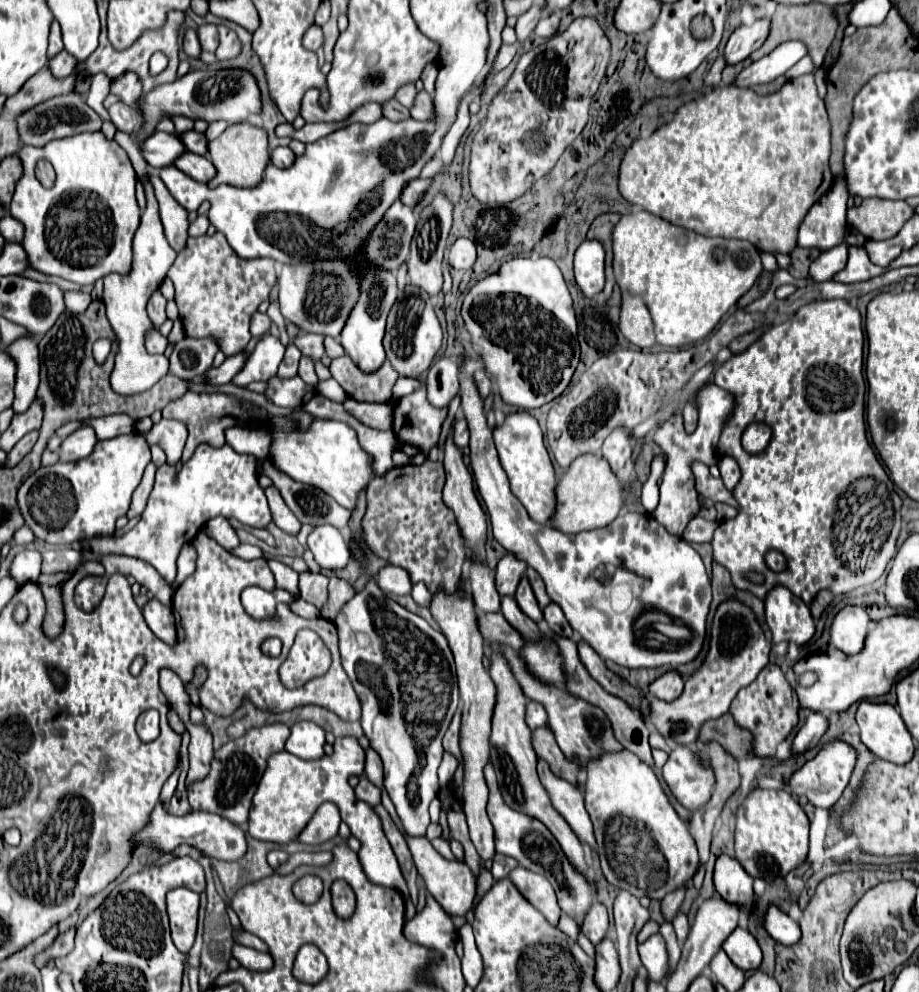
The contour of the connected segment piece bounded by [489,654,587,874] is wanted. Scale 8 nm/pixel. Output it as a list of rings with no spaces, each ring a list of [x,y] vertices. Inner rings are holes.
[[[497,654],[491,656],[489,674],[497,684],[497,704],[495,704],[495,712],[493,712],[493,730],[491,730],[491,738],[489,738],[491,762],[495,764],[495,772],[499,776],[499,786],[501,786],[503,798],[507,800],[507,804],[511,804],[511,808],[515,808],[515,810],[519,810],[527,816],[539,818],[551,830],[551,834],[557,838],[557,842],[561,844],[561,848],[563,848],[567,860],[571,862],[571,866],[577,872],[587,874],[587,862],[585,862],[585,852],[583,852],[581,840],[571,830],[571,826],[563,820],[563,816],[551,806],[551,798],[549,798],[547,790],[543,788],[543,784],[539,780],[537,754],[535,754],[533,744],[531,744],[533,730],[525,722],[527,698],[523,696],[517,680],[511,674],[511,670],[509,670],[503,656],[497,656]]]

